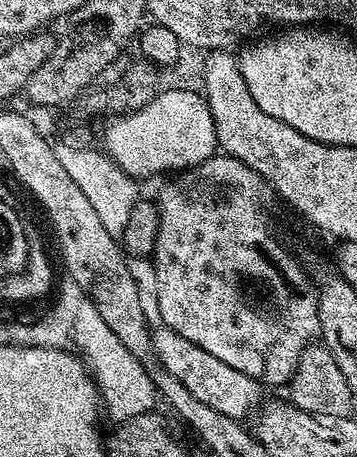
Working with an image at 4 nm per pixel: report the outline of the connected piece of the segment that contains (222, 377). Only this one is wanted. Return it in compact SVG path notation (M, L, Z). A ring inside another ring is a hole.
M155 329L152 339L158 363L172 372L172 376L176 376L176 380L180 380L180 384L184 384L184 388L188 388L188 392L200 400L200 404L208 404L208 408L216 408L216 412L224 412L224 416L229 418L246 420L246 417L251 417L252 411L259 405L258 397L264 393L255 378L244 376L244 372L236 372L236 368L228 368L224 360L216 360L216 356L204 352L204 348L192 344L192 340L184 340L184 336L171 330Z

